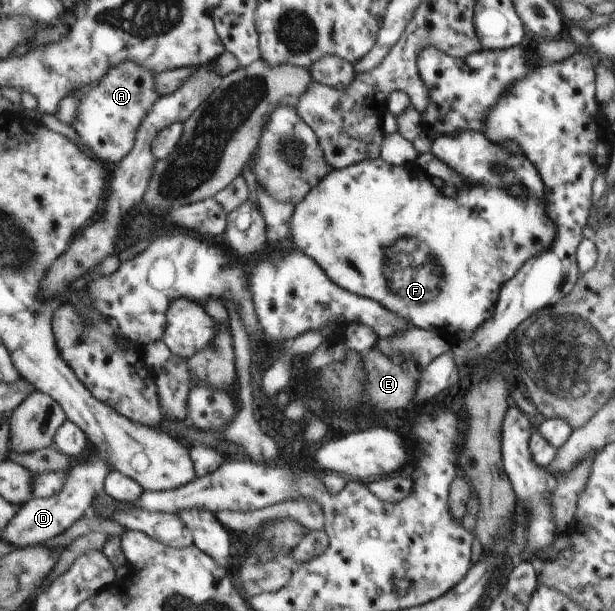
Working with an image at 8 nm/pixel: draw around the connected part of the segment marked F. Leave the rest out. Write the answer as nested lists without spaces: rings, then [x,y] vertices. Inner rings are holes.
[[[478,131],[441,135],[435,139],[432,152],[466,179],[468,187],[462,190],[460,188],[457,189],[456,197],[443,195],[439,188],[433,185],[431,177],[416,163],[394,166],[381,158],[365,160],[348,168],[331,170],[331,173],[318,186],[315,186],[299,205],[296,205],[294,219],[292,220],[293,242],[303,253],[311,255],[330,279],[339,285],[340,288],[378,301],[382,306],[409,320],[411,327],[437,330],[441,335],[445,334],[453,340],[459,337],[465,339],[470,337],[473,332],[476,332],[494,314],[494,310],[497,308],[497,299],[500,297],[505,283],[509,282],[529,259],[539,255],[540,252],[551,247],[552,243],[555,243],[556,225],[552,224],[550,217],[544,210],[546,203],[544,202],[544,183],[541,175],[539,175],[537,168],[525,156],[508,154],[502,147],[488,140],[483,135],[483,132]],[[514,183],[521,184],[524,187],[526,195],[523,198],[513,197],[508,192],[508,187]]]

